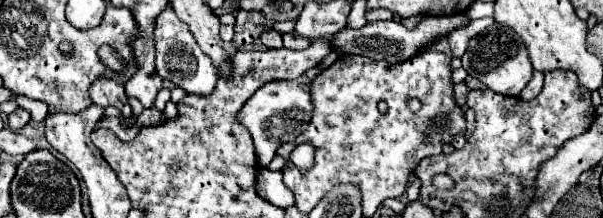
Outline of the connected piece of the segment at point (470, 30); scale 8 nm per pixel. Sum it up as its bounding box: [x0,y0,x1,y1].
[449,18,493,56]

